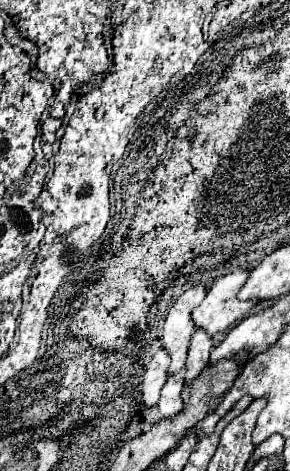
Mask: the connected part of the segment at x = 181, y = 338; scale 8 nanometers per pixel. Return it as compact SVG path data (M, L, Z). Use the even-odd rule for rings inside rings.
M195 285L195 287L187 289L175 301L175 305L169 309L169 313L165 317L161 347L165 351L169 351L169 357L171 357L171 365L169 365L169 371L167 371L169 375L173 375L175 371L181 371L181 367L185 363L189 337L195 331L189 315L205 299L205 293L207 293L205 285Z

